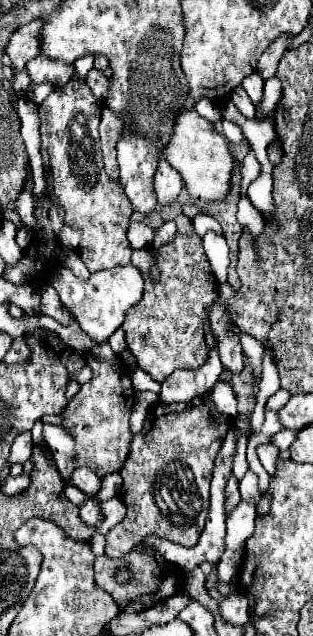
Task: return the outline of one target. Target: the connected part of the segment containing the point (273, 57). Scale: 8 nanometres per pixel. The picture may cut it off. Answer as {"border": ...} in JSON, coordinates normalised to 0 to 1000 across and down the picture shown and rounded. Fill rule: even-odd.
{"border":[[[917,53],[911,57],[891,57],[847,82],[840,82],[840,88],[827,91],[827,104],[821,104],[821,116],[840,123],[840,126],[853,126],[853,123],[872,123],[879,119],[879,113],[885,113],[885,101],[891,101],[891,94],[898,94],[898,88],[911,85],[911,69],[917,69]]]}

